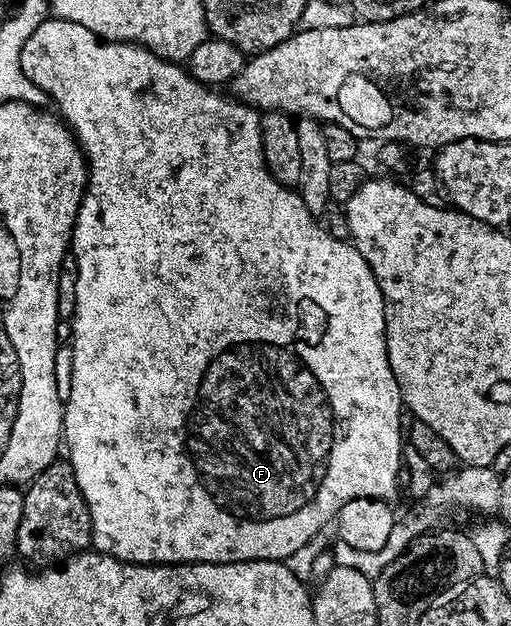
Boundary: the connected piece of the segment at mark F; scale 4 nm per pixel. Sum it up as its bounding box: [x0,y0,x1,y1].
[21,18,405,564]

